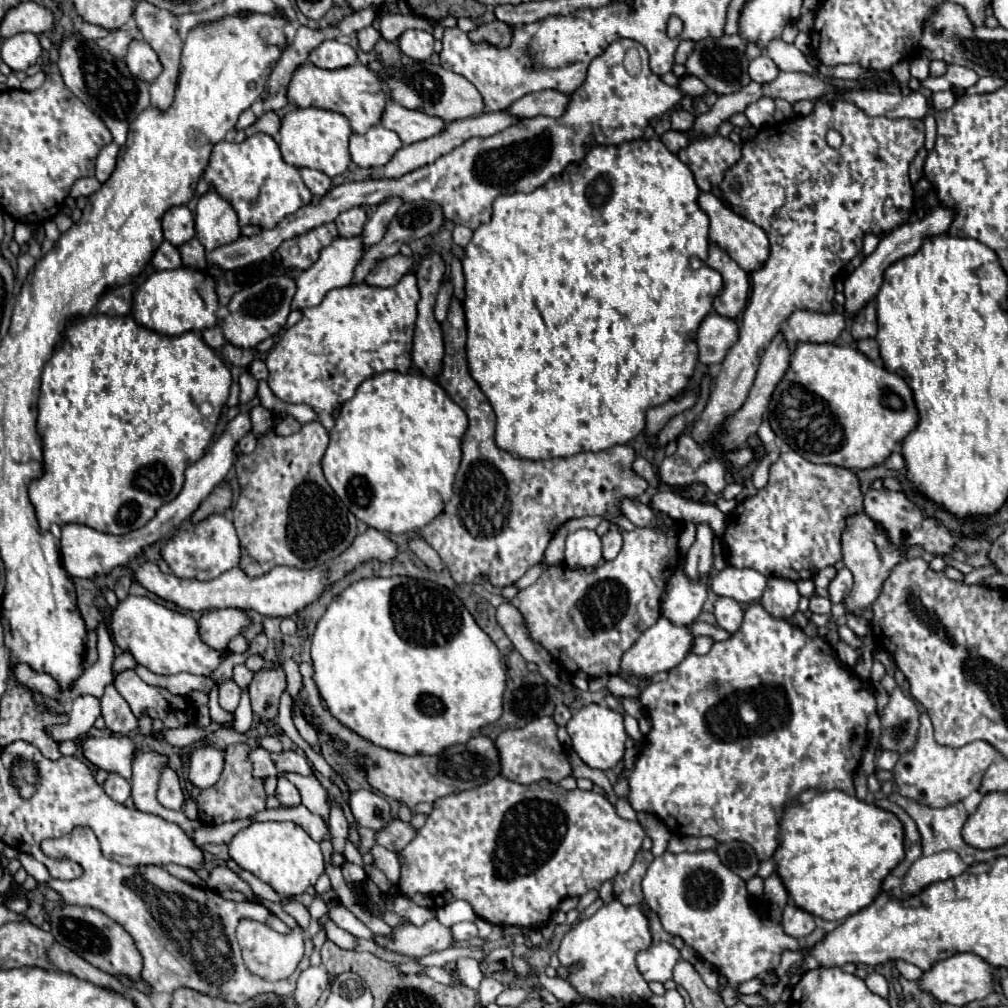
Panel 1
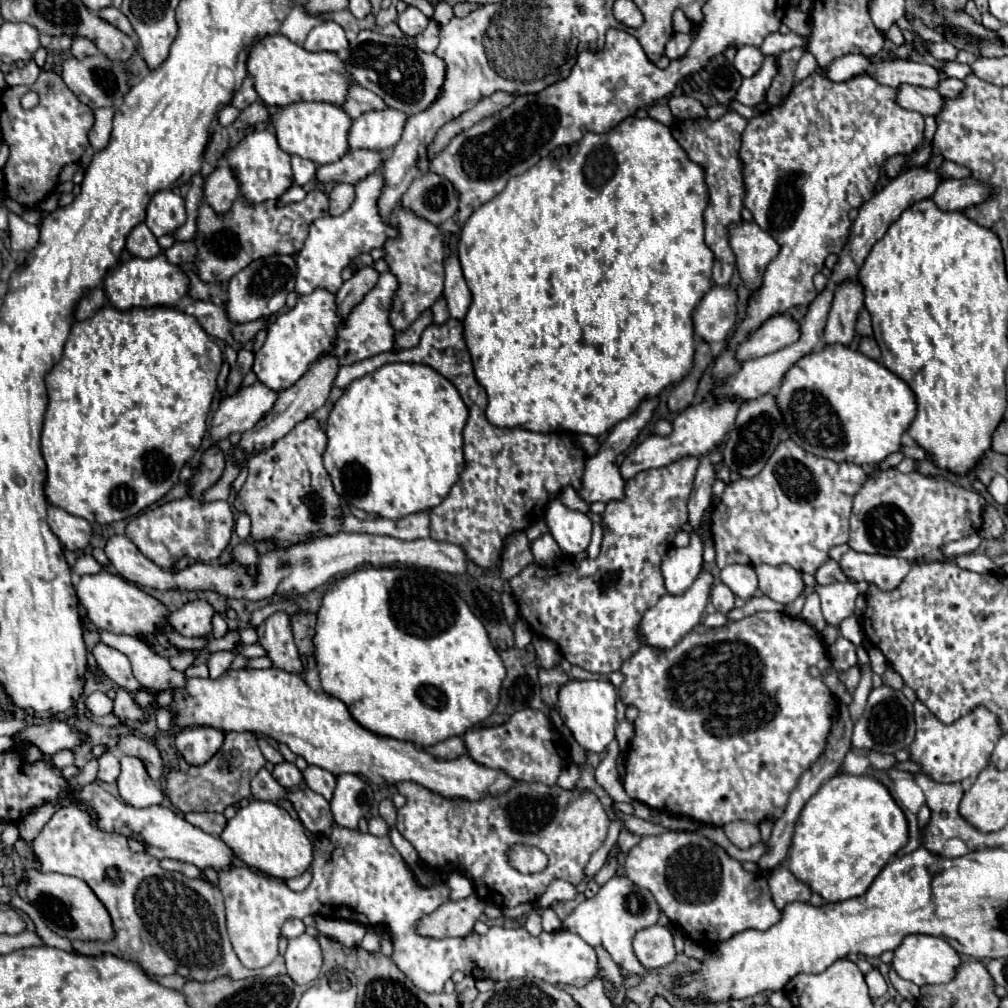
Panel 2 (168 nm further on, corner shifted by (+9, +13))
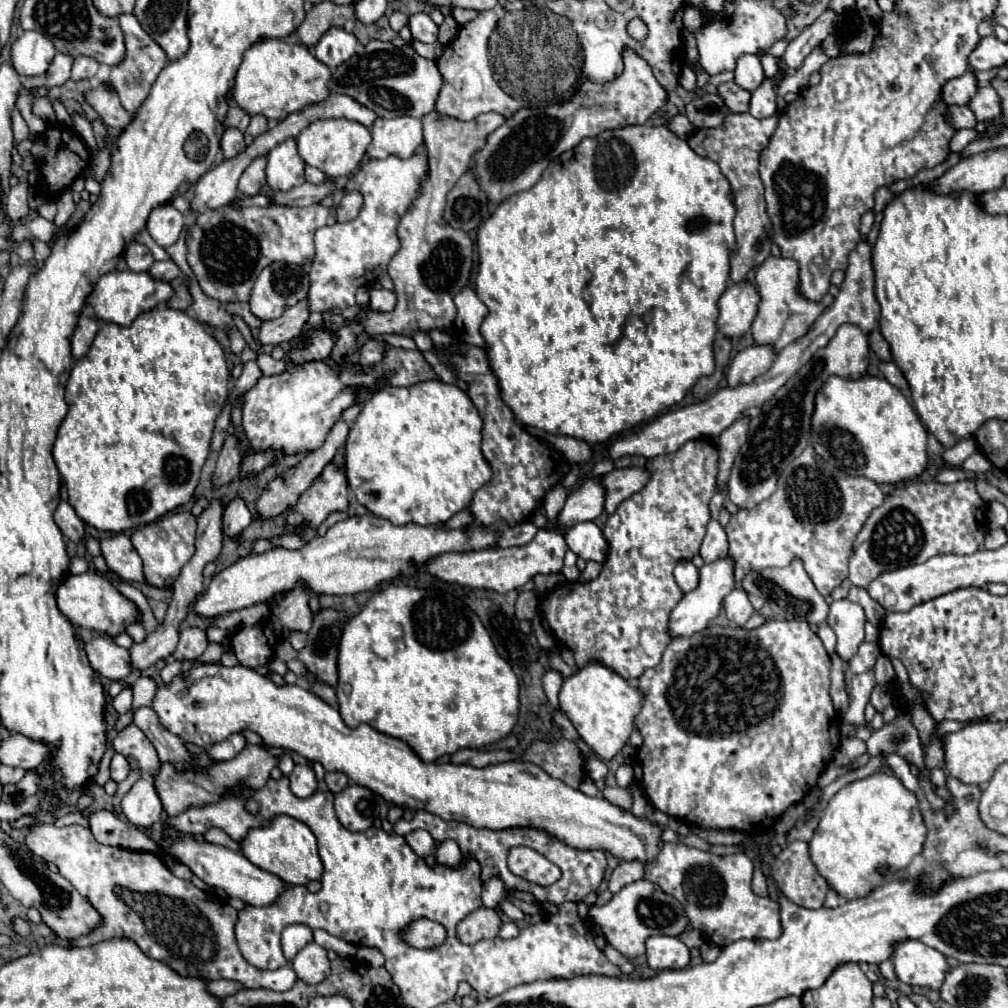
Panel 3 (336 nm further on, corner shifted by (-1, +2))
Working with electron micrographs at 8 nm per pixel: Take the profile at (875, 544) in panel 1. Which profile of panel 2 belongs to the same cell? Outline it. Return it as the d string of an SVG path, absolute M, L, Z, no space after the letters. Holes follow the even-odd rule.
M834 582L828 586L816 586L822 600L822 612L828 624L840 624L854 614L854 602L858 594L868 590L868 582Z

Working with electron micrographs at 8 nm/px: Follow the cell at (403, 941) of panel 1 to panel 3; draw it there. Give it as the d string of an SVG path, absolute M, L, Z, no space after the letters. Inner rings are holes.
M480 907L458 923L458 939L468 945L478 943L482 939L498 937L500 927L502 927L502 919L500 919L498 911Z

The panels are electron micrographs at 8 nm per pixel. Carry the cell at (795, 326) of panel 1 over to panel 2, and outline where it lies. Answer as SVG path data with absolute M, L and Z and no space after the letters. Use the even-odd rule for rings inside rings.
M778 314L768 318L762 328L754 330L736 350L736 358L740 362L752 360L752 358L762 358L766 354L774 354L800 338L800 322L794 320L792 316Z

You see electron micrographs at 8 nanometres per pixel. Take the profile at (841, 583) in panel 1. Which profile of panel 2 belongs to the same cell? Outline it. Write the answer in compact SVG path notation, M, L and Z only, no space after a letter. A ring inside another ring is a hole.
M848 550L838 564L848 578L874 582L882 590L896 588L910 570L908 560L882 554L864 554L856 550Z

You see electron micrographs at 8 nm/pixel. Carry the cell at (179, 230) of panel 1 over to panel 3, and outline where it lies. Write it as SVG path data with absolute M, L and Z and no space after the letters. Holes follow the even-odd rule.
M170 203L152 209L146 221L146 231L160 247L176 243L182 227L184 227L184 215Z

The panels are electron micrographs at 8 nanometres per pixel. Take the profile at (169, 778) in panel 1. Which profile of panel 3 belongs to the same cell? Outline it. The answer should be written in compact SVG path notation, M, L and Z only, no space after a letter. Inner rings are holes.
M134 723L126 725L120 733L114 735L112 747L116 753L124 755L130 761L132 769L142 769L148 775L156 775L160 767L158 753L148 737Z

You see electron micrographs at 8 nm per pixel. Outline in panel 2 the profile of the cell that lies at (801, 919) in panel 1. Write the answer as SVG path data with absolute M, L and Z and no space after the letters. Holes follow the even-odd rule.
M786 866L772 870L768 878L768 886L770 886L770 894L778 910L784 910L786 904L790 902L808 902L812 894L810 888L804 882L796 880L794 874Z

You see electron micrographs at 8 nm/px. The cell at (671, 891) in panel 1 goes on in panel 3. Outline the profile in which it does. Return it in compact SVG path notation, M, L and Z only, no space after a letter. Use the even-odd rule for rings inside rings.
M664 843L660 855L656 857L654 863L644 865L644 879L654 881L656 885L662 887L662 891L670 893L678 901L682 901L686 915L690 917L690 925L696 929L702 929L706 937L716 943L718 947L726 947L738 939L774 939L782 933L780 925L780 907L776 901L770 897L758 897L750 889L752 881L752 859L744 853L736 855L714 855L708 851L700 851L694 847L686 845L674 845L674 843Z

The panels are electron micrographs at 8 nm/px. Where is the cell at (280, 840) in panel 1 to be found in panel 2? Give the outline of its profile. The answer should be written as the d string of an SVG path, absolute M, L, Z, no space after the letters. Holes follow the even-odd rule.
M250 800L248 806L240 808L232 820L228 820L220 840L242 860L248 868L264 872L266 876L290 880L306 872L312 864L312 844L306 838L300 822L296 822L286 810L274 802Z

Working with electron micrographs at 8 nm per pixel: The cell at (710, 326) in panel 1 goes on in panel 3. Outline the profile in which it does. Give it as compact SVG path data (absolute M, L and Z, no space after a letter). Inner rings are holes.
M750 281L732 283L718 301L718 329L730 339L742 337L758 313L758 303L760 293Z

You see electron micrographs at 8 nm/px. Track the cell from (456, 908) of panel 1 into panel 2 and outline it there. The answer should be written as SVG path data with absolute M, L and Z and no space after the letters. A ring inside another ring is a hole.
M452 872L452 874L446 878L444 884L446 884L448 890L450 890L450 896L448 896L448 898L450 898L452 902L464 900L464 898L468 898L468 896L474 894L474 890L472 890L472 882L468 882L468 878L464 878L464 874Z

